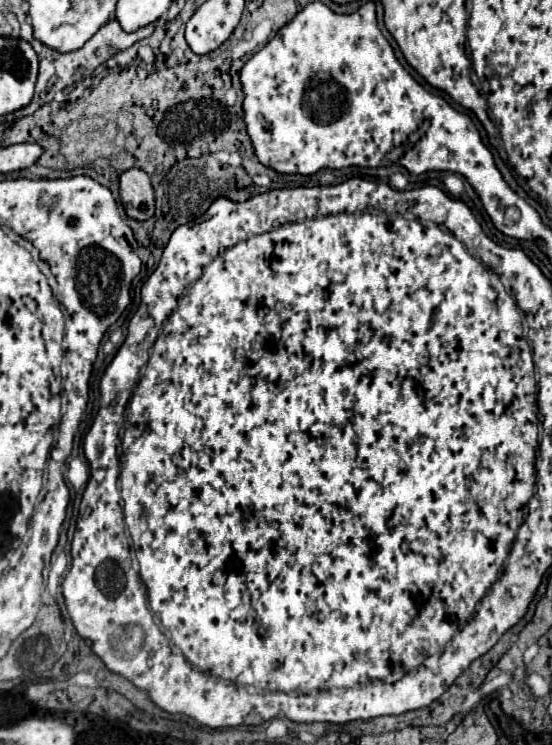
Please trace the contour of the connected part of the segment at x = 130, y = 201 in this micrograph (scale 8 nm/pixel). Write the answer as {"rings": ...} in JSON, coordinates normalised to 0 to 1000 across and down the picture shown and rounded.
{"rings":[[[236,226],[217,236],[217,271],[243,295],[268,295],[279,290],[279,255],[261,228]]]}

